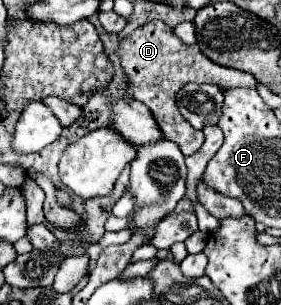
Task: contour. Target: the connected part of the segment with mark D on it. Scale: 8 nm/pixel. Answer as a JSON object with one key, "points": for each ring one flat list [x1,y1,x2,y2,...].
{"points":[[151,20,139,26,137,32,131,32,129,36,121,38,117,54,121,60,123,74,127,78,127,96,143,102,151,110,163,136,177,142,185,156,195,154,203,146,205,136,203,132,193,130,193,126,189,126,189,122,181,118,175,104,175,96,179,88,183,88,187,82,197,82,197,84,209,82,209,84,217,84,225,88,237,88,237,86,255,88,257,86,257,80,251,74,211,62,205,54,201,54,199,46,185,46,173,34,173,28,169,28,161,20]]}

